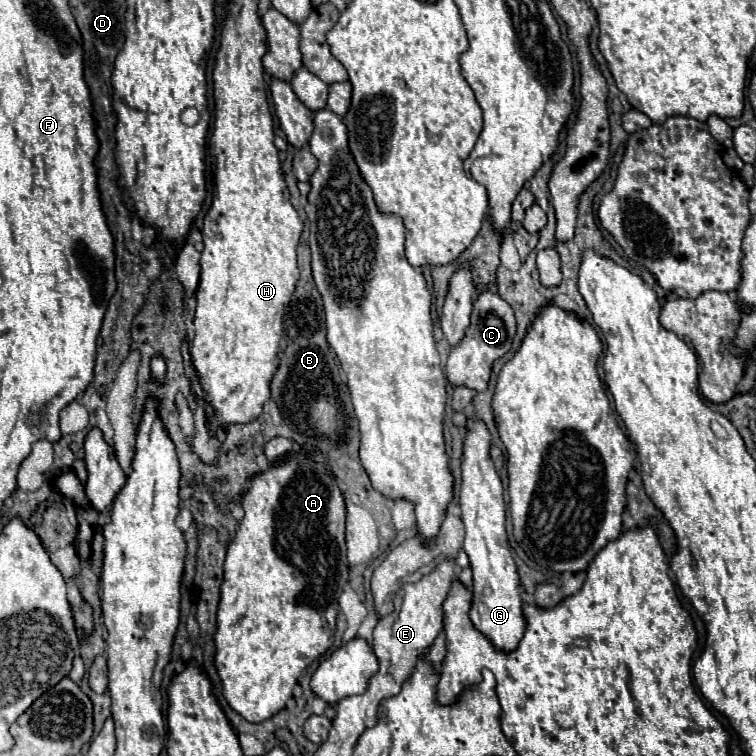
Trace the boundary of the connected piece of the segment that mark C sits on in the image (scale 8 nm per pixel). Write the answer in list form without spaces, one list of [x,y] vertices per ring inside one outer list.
[[[482,292],[474,302],[472,324],[464,336],[464,340],[452,348],[446,362],[446,378],[452,386],[466,386],[476,392],[484,392],[488,388],[488,380],[492,374],[492,364],[504,356],[512,348],[512,338],[516,332],[516,320],[510,304],[506,304],[496,292]]]

